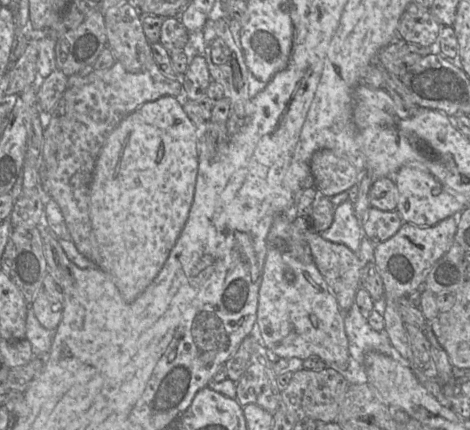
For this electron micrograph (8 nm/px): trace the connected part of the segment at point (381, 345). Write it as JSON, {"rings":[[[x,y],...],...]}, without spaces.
{"rings":[[[356,302],[344,313],[344,326],[348,338],[349,355],[360,365],[364,365],[365,355],[377,351],[390,356],[392,344],[385,332],[377,332],[360,313]]]}

